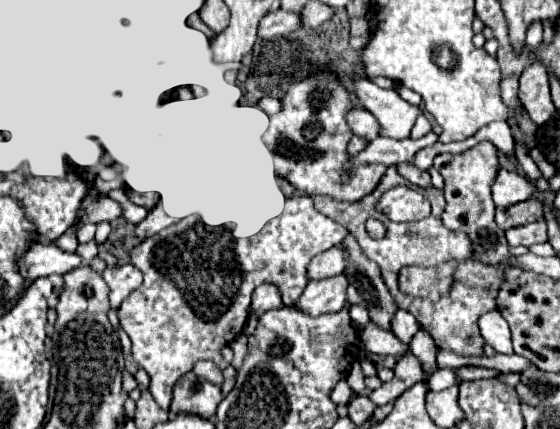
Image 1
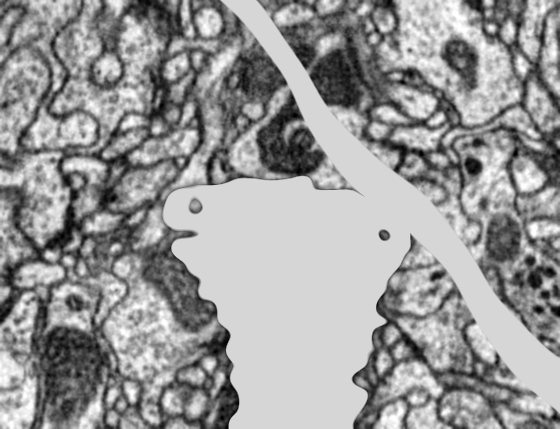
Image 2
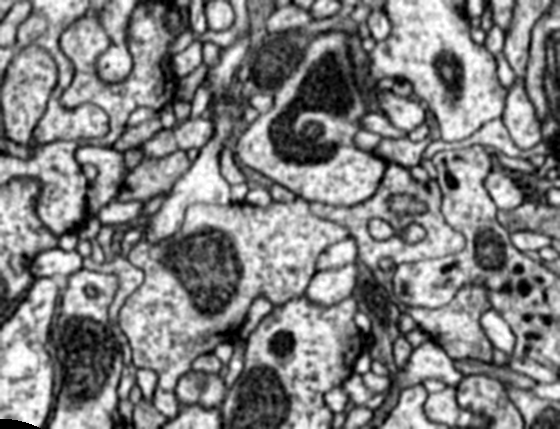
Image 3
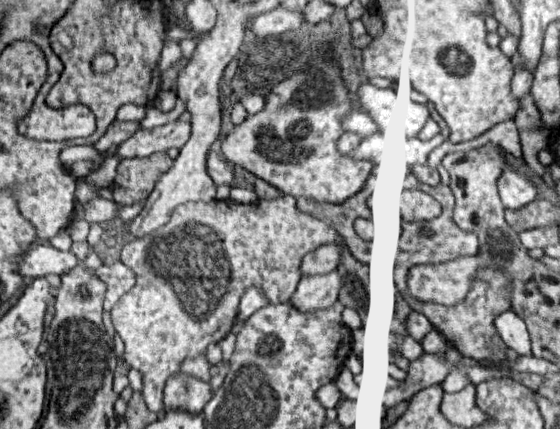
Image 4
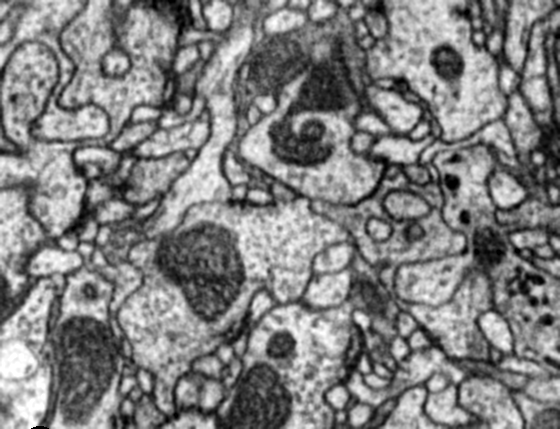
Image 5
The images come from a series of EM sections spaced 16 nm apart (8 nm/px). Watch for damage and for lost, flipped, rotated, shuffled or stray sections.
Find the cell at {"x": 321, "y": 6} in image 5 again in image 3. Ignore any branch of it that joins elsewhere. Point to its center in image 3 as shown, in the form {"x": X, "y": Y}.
{"x": 325, "y": 8}

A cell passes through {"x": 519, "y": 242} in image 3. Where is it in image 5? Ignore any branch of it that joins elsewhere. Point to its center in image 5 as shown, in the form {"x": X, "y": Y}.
{"x": 527, "y": 238}

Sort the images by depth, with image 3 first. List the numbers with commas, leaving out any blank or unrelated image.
3, 2, 5, 4, 1

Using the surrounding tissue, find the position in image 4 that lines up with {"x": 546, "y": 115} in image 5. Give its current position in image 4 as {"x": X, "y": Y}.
{"x": 555, "y": 115}

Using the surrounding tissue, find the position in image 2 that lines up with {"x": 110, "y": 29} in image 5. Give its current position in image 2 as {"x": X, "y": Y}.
{"x": 103, "y": 34}

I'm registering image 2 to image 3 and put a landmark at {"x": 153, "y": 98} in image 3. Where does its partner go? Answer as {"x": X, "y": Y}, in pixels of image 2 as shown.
{"x": 143, "y": 105}

